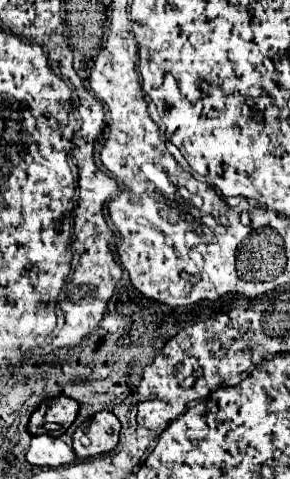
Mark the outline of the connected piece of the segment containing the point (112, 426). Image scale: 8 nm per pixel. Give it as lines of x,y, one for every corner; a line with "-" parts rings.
100,411
86,419
72,437
72,449
78,457
96,457
110,453
118,445
120,421
110,411

